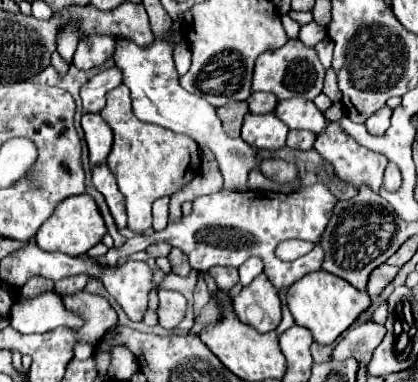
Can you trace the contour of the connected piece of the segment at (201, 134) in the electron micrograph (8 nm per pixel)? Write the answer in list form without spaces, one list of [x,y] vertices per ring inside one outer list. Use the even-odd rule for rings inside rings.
[[[116,38],[116,66],[124,72],[124,84],[132,92],[132,108],[134,114],[148,124],[158,124],[172,132],[186,134],[194,138],[200,146],[206,146],[214,152],[220,172],[224,176],[226,190],[244,190],[248,172],[258,168],[260,160],[252,146],[248,146],[242,138],[230,138],[224,128],[222,120],[216,114],[216,108],[210,106],[204,98],[196,94],[188,94],[178,84],[178,72],[172,62],[172,42],[168,38],[154,38],[148,48],[140,48],[128,38]]]

